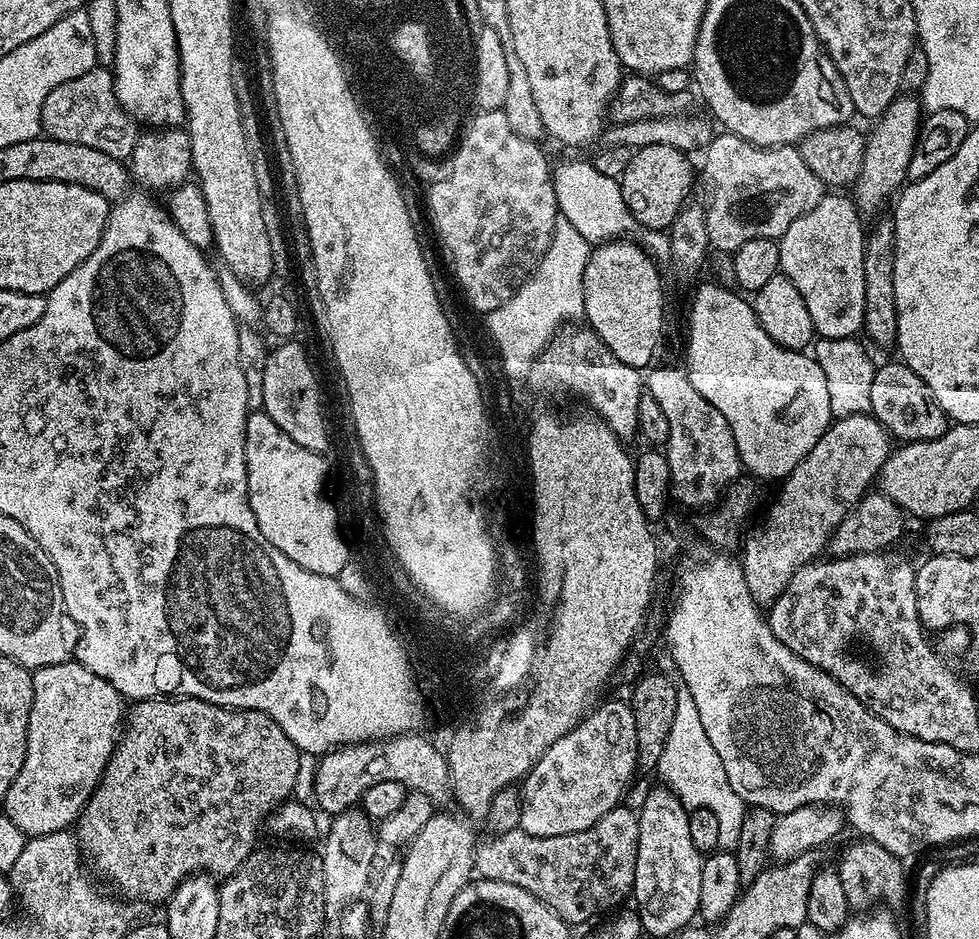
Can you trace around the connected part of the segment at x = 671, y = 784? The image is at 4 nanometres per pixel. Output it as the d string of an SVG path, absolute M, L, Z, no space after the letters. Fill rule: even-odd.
M677 687L678 707L674 710L674 726L670 726L670 734L666 738L666 746L662 750L662 758L658 765L658 773L667 789L689 810L705 808L714 810L714 818L723 821L731 812L740 814L746 805L738 794L734 794L734 786L730 786L730 778L726 778L726 766L722 766L722 758L718 758L718 750L710 746L710 738L706 738L706 730L702 727L702 717L698 714L698 706L694 706L694 697L686 687Z

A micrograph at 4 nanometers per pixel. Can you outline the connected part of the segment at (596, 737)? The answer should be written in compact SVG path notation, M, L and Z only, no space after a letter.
M608 700L602 704L593 707L570 734L558 738L558 742L549 746L524 777L520 793L522 818L519 828L526 834L550 836L589 830L608 811L622 804L623 796L638 773L638 734L634 726L634 714L631 703L625 701L623 704L620 700Z

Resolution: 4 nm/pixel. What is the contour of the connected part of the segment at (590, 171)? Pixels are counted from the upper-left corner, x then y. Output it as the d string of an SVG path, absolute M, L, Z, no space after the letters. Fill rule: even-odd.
M572 160L569 164L552 168L552 185L559 215L570 222L570 226L574 226L574 230L578 230L588 244L607 244L610 240L635 237L635 232L638 232L636 220L628 212L619 179L615 175L607 176L602 169L584 160Z

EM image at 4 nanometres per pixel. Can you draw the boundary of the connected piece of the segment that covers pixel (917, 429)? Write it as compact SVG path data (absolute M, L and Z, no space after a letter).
M902 362L895 363L880 364L875 369L870 397L871 415L900 442L942 438L942 434L946 434L950 427L948 415L944 413L942 406L938 406L934 394L930 394L926 382L922 382L922 378L914 374L914 370L910 370Z

